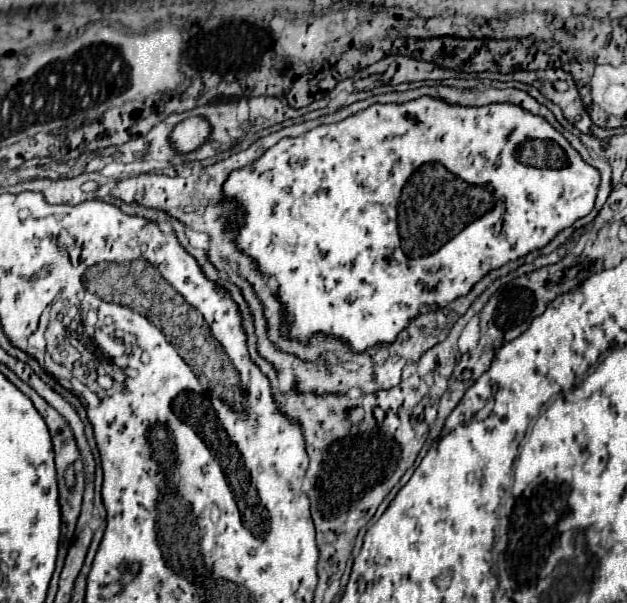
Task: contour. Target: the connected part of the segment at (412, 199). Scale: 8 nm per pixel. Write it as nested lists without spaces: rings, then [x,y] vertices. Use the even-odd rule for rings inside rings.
[[[420,97],[408,103],[376,103],[368,109],[350,115],[338,123],[320,125],[300,137],[288,137],[270,147],[260,159],[252,163],[252,167],[236,169],[228,175],[222,185],[224,201],[234,201],[242,211],[242,217],[234,229],[236,247],[248,255],[262,275],[274,277],[278,281],[278,301],[282,303],[282,335],[290,339],[298,339],[306,345],[316,333],[324,333],[326,337],[340,339],[348,343],[354,353],[362,353],[374,345],[390,343],[398,337],[406,325],[422,313],[422,305],[428,309],[440,309],[450,305],[454,299],[464,297],[472,291],[472,287],[490,271],[514,261],[518,257],[528,255],[530,251],[538,251],[546,247],[560,231],[570,227],[574,221],[586,217],[594,209],[596,193],[600,185],[600,171],[588,165],[580,153],[560,135],[544,117],[534,115],[514,103],[490,103],[482,107],[462,107],[446,103],[436,97]],[[440,165],[444,165],[454,179],[440,179]],[[400,221],[408,221],[408,249],[402,249],[400,241]]]

